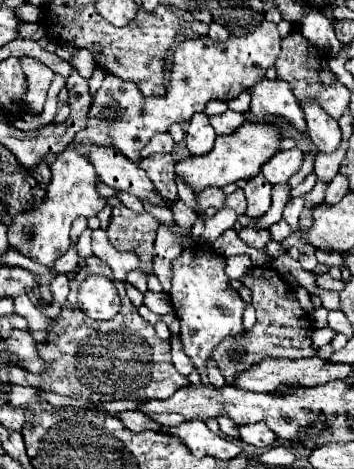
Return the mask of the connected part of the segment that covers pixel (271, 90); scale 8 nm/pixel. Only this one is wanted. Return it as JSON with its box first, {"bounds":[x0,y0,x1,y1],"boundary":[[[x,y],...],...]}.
{"bounds":[250,79,306,131],"boundary":[[[260,79],[252,89],[252,105],[250,111],[256,119],[264,119],[264,115],[284,117],[290,121],[298,131],[306,131],[304,113],[300,109],[298,99],[294,97],[288,83],[280,79]]]}

